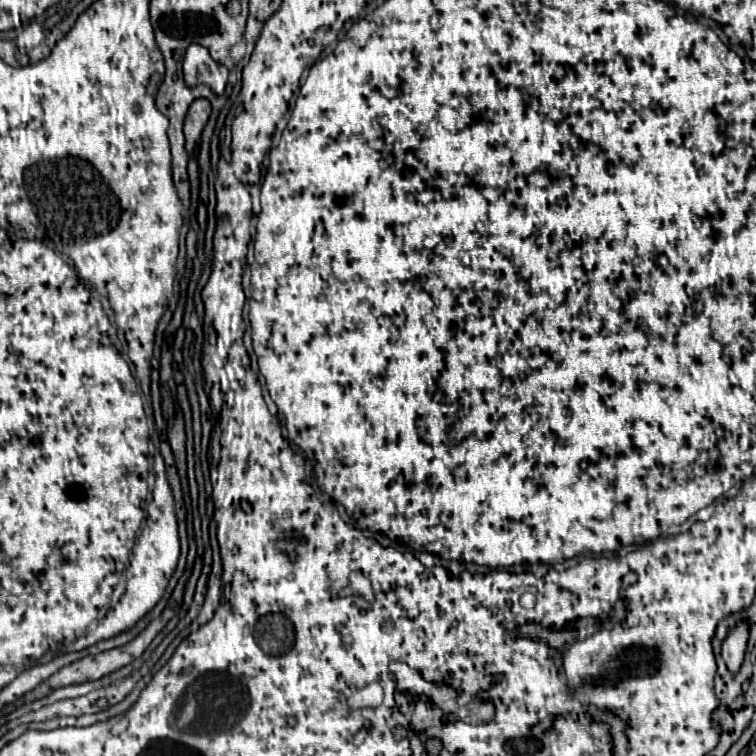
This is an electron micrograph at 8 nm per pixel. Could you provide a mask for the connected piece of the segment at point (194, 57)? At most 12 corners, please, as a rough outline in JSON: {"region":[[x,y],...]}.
{"region":[[189,45],[183,59],[187,87],[209,85],[217,95],[229,71],[201,45]]}

